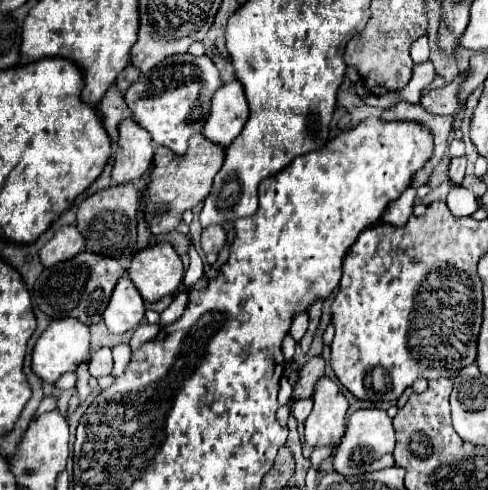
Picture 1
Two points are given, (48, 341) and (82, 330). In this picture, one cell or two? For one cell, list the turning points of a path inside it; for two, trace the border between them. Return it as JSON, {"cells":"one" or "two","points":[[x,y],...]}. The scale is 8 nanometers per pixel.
{"cells":"one","points":[[49,343]]}

